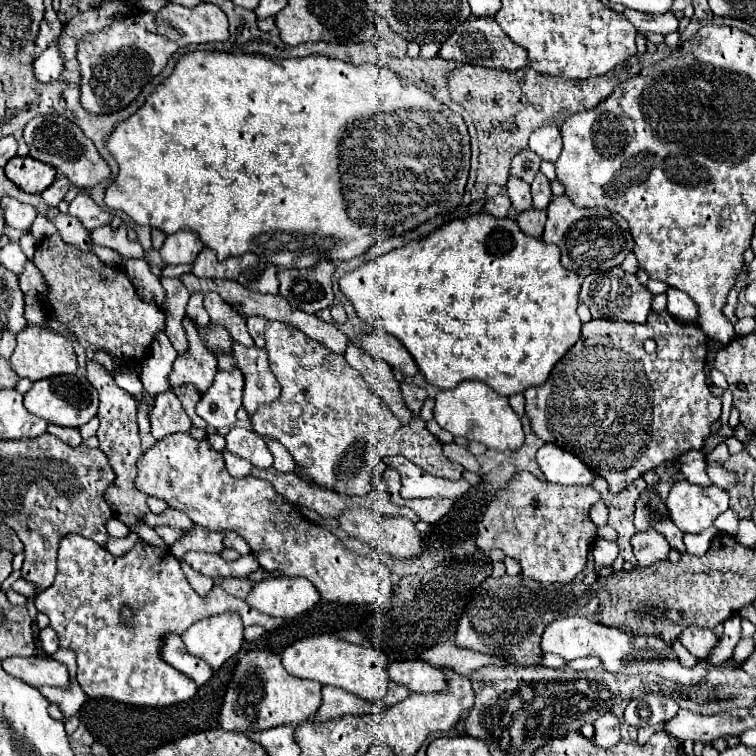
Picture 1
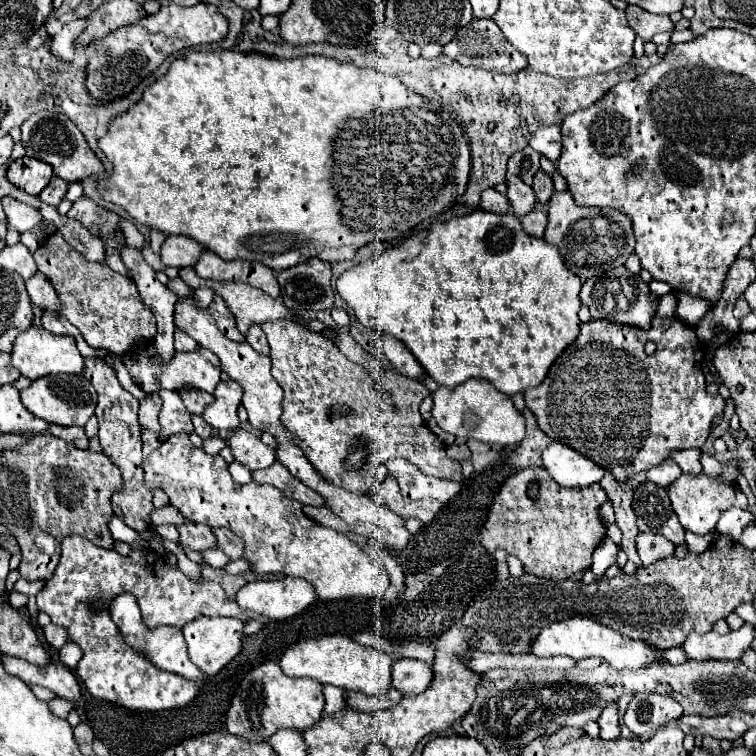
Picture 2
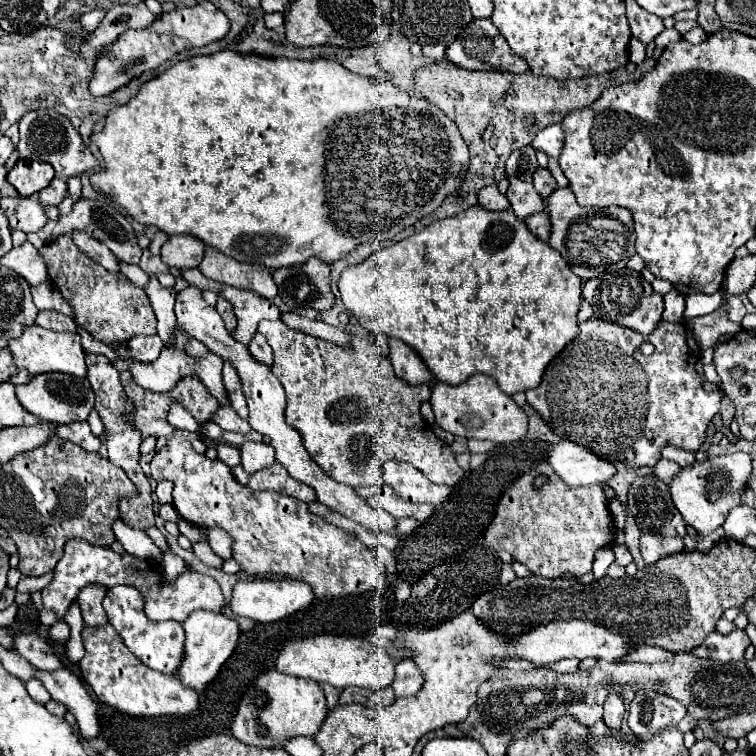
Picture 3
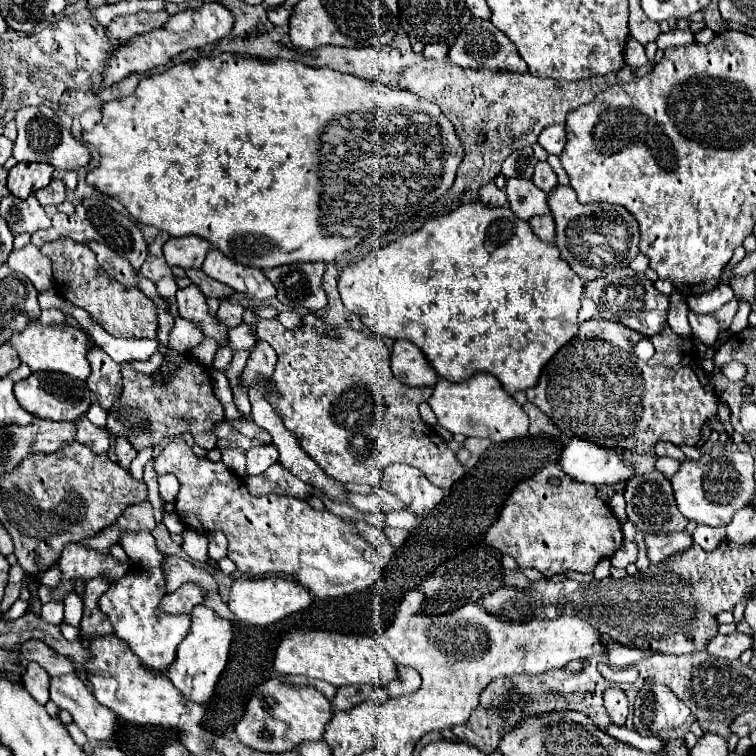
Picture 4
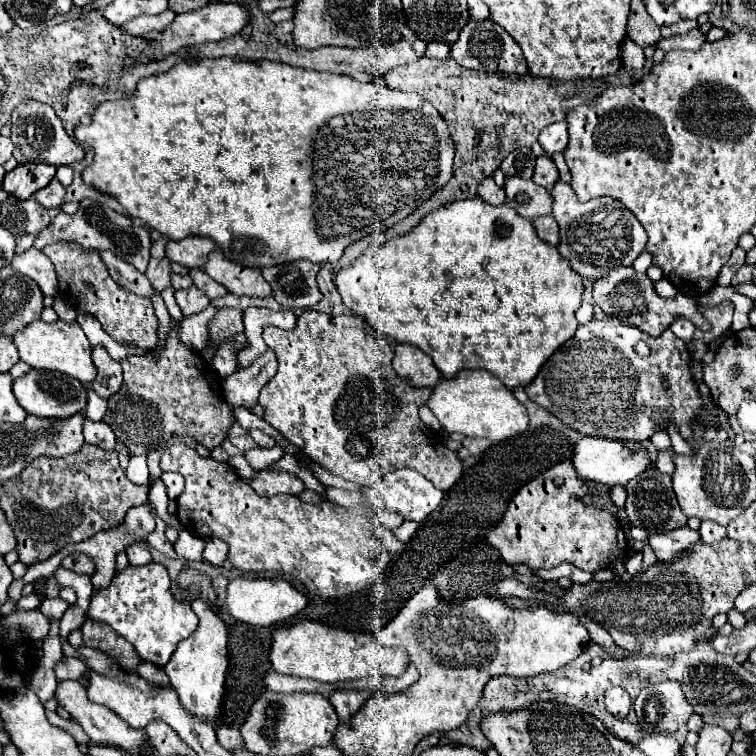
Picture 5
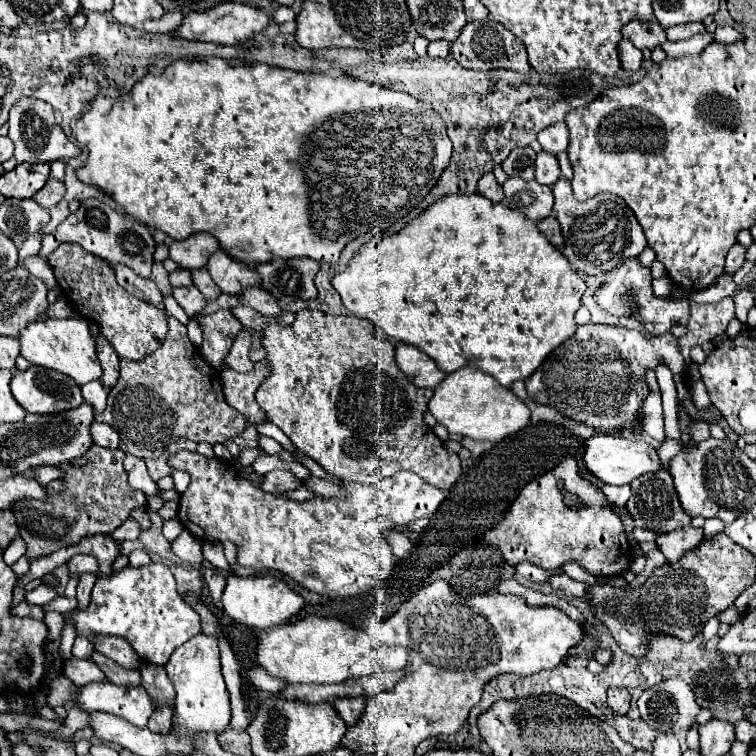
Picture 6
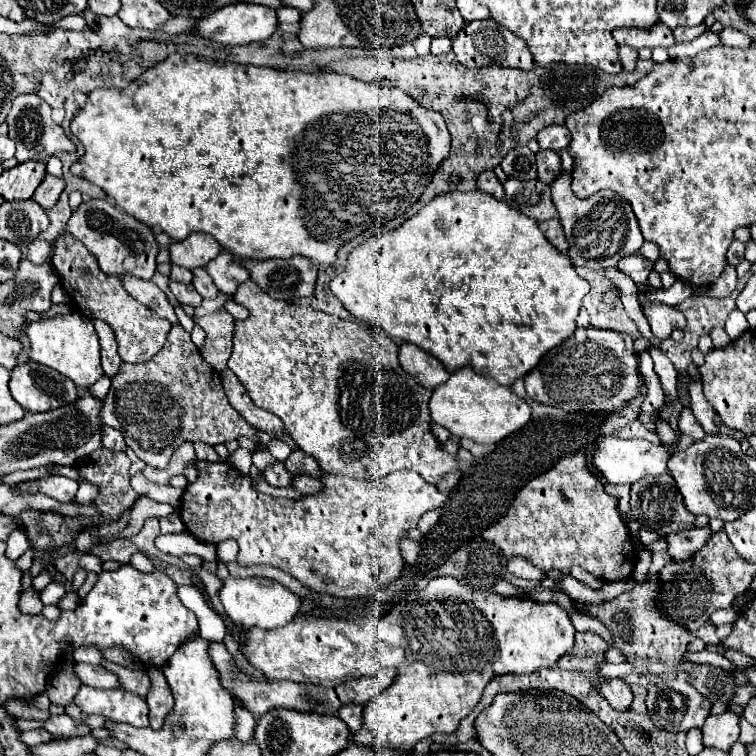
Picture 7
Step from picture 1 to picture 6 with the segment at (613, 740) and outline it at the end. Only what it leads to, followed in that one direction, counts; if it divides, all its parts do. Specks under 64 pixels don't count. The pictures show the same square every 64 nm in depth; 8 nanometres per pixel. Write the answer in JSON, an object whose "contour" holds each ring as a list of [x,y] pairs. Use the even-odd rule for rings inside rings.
{"contour":[[[608,688],[608,706],[616,714],[626,714],[630,710],[630,692],[626,688]]]}

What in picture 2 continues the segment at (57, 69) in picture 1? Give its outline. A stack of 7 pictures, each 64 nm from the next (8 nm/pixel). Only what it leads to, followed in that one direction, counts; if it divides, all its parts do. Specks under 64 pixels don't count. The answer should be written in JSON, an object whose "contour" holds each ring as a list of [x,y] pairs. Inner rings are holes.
{"contour":[[[80,18],[65,24],[52,40],[52,54],[59,60],[72,61],[75,55],[75,39],[87,26],[87,19]]]}

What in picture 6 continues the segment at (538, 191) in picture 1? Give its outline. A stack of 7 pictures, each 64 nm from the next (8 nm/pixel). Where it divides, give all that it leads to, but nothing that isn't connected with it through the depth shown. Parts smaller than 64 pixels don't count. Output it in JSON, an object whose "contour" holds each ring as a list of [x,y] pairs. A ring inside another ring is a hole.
{"contour":[[[538,152],[536,156],[536,180],[540,184],[552,186],[560,178],[560,166],[554,154],[548,152]]]}

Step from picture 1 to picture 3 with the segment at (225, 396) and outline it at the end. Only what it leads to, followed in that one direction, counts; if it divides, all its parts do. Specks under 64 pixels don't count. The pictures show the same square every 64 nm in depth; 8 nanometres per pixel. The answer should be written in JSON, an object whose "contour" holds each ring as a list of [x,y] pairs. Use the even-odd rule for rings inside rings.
{"contour":[[[220,406],[220,412],[216,412],[214,416],[214,422],[218,426],[222,426],[224,430],[232,430],[232,432],[238,432],[238,434],[244,434],[244,436],[250,436],[252,434],[252,426],[248,420],[240,418],[232,406]]]}

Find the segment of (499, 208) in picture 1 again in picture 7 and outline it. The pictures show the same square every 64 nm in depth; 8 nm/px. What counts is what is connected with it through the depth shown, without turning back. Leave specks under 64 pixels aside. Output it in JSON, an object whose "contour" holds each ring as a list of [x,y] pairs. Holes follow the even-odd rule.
{"contour":[[[484,170],[480,176],[478,176],[478,188],[482,192],[490,192],[496,200],[504,200],[504,188],[502,188],[502,182],[496,178],[496,174],[492,170]]]}

